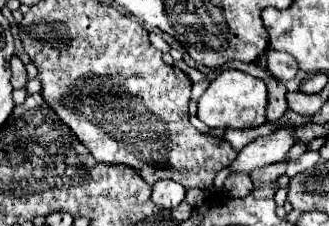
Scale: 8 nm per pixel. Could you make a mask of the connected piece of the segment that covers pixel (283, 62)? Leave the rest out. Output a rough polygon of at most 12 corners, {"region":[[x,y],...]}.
{"region":[[270,50],[268,70],[280,82],[300,72],[290,54]]}

